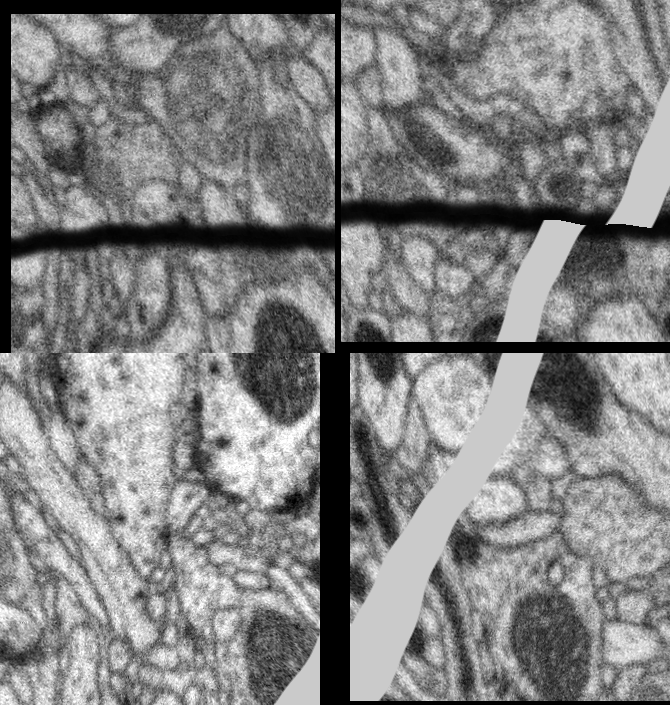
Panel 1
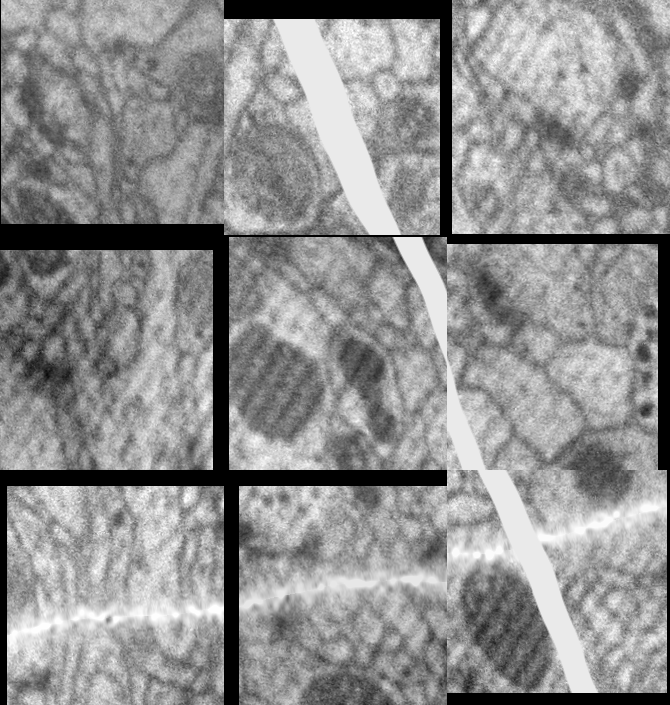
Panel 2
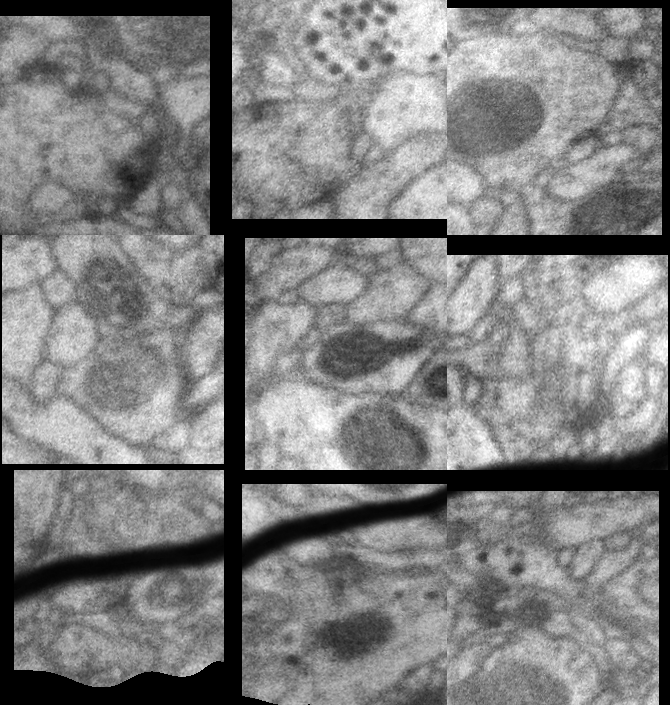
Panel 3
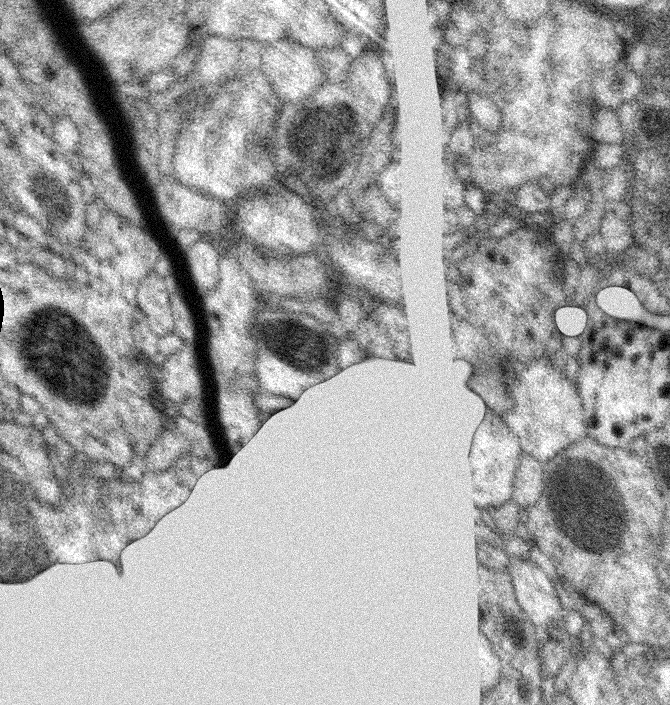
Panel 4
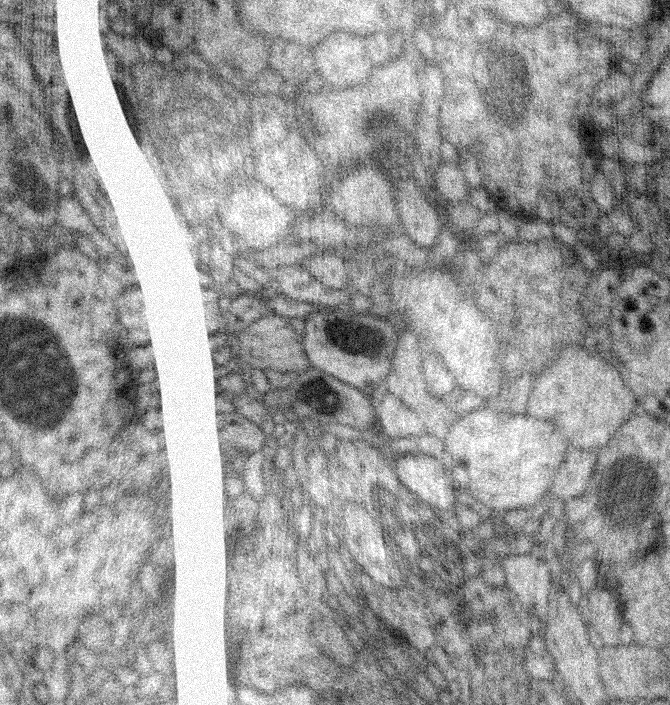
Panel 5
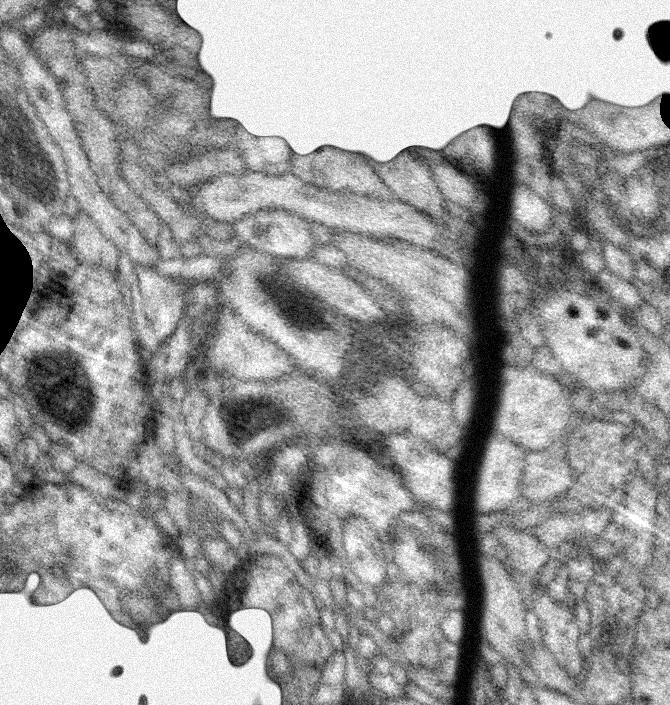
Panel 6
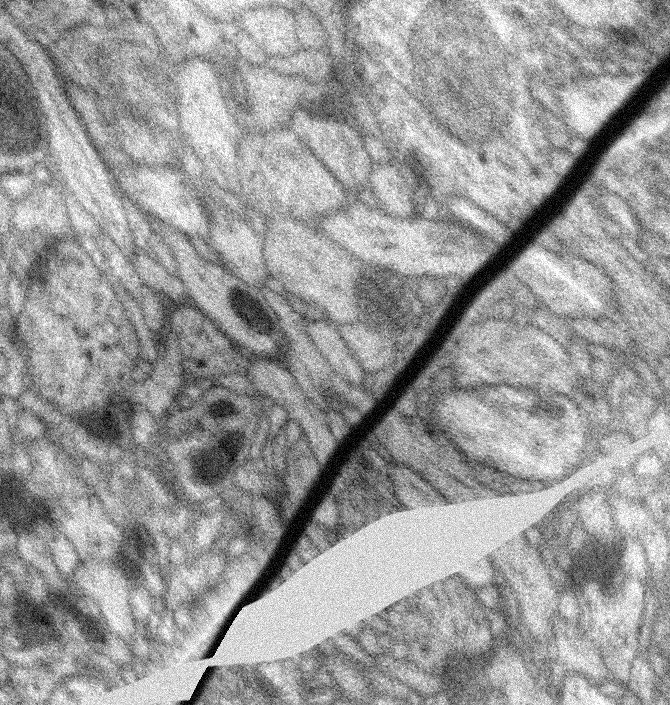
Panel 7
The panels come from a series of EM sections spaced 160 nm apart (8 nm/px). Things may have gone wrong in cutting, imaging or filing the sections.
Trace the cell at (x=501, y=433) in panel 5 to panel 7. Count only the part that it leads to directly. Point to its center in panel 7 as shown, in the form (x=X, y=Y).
(x=489, y=422)

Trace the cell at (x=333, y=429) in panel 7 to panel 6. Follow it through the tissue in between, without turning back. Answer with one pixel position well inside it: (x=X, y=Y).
(x=430, y=475)

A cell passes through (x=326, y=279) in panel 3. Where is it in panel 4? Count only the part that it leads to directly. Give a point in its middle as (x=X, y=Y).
(x=371, y=337)

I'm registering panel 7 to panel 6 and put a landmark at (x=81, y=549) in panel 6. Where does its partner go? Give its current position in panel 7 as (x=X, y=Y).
(x=60, y=527)

